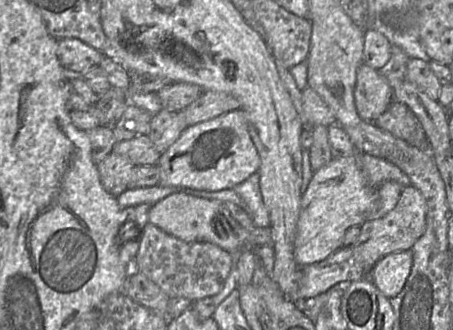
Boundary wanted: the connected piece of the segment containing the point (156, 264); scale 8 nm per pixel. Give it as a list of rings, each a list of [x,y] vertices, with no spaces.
[[[152,223],[144,226],[140,244],[132,263],[132,271],[144,274],[157,284],[170,298],[184,297],[191,301],[217,294],[235,266],[235,255],[210,242],[186,242],[166,233]]]

